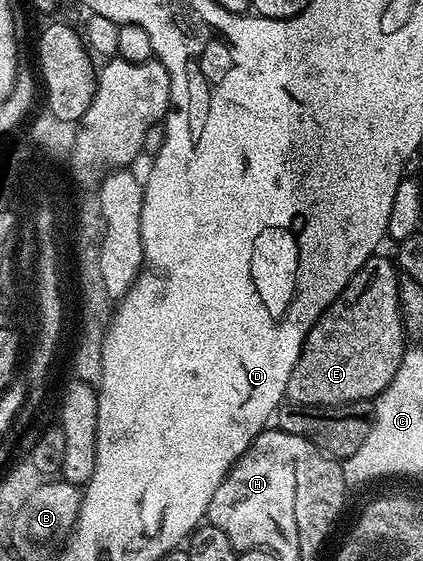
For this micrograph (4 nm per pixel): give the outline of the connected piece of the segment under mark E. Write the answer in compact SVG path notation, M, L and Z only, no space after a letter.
M376 254L364 262L361 270L353 274L345 290L341 290L341 294L323 311L321 318L317 318L317 322L309 330L297 358L297 366L293 366L293 374L289 374L286 399L290 403L351 406L354 405L354 400L374 401L375 397L385 390L397 374L405 349L405 319L400 307L400 283L401 276L394 259L386 260L383 254Z

